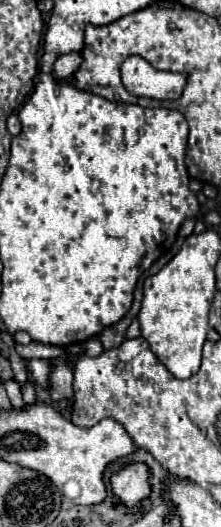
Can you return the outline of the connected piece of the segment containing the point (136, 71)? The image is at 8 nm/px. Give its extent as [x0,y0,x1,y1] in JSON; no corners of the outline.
[121,56,187,100]

